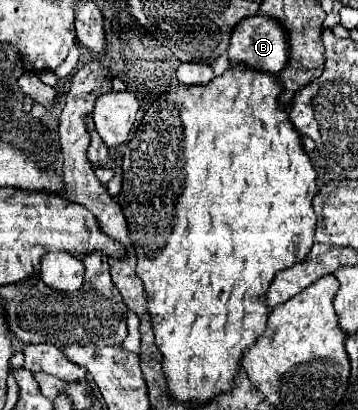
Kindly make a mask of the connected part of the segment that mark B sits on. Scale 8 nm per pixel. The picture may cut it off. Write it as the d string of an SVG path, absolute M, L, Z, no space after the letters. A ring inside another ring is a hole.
M252 16L252 18L242 20L232 32L230 50L228 50L230 66L246 66L252 70L276 74L286 66L288 54L290 54L290 48L288 48L286 32L276 20L270 20L264 16Z

